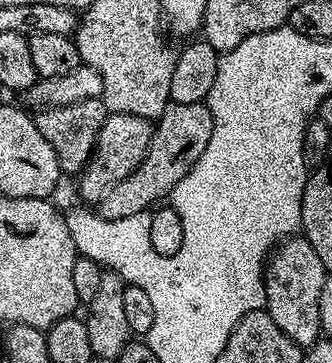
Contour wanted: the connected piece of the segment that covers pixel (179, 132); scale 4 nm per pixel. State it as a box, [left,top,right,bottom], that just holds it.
[98,101,214,220]

